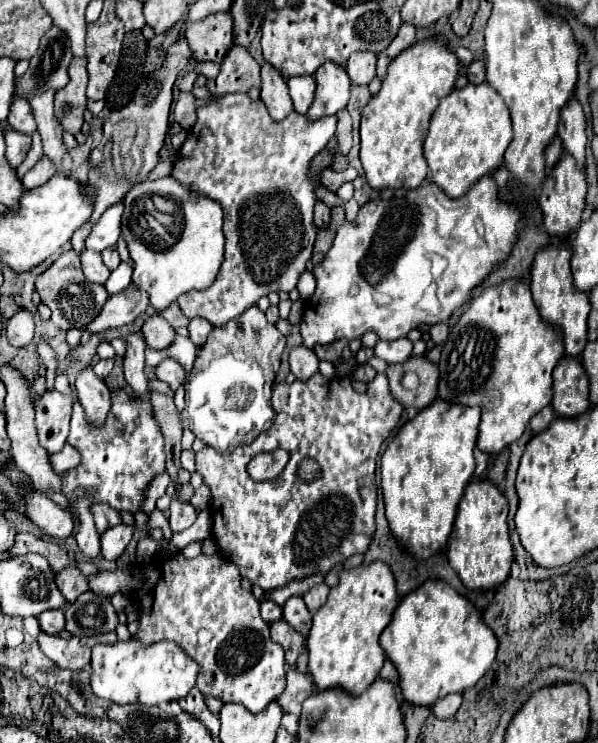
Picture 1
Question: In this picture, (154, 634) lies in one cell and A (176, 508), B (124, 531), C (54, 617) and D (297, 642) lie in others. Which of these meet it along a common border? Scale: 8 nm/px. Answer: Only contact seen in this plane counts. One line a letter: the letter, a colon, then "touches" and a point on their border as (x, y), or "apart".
A: apart
B: apart
C: apart
D: touches (277, 644)

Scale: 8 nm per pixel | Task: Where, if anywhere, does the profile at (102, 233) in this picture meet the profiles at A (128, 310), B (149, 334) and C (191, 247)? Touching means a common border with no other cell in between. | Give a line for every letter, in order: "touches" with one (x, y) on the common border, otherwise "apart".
A: apart
B: apart
C: touches (121, 217)

